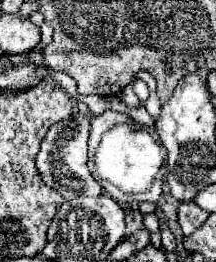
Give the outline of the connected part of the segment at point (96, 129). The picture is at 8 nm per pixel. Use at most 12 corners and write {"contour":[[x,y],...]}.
{"contour":[[107,110],[93,118],[89,136],[89,156],[97,150],[101,136],[113,126],[131,124],[135,120],[121,112]]}

